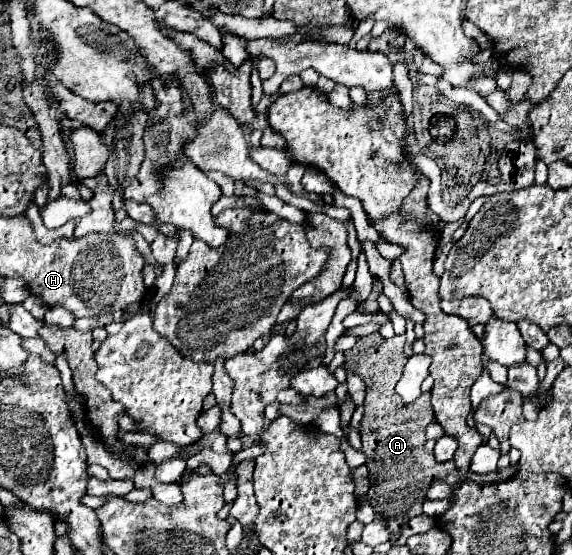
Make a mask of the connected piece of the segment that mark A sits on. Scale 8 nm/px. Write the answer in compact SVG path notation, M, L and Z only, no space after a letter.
M369 335L359 337L355 343L355 349L345 351L345 371L357 373L367 385L367 397L365 397L365 411L361 421L361 443L363 453L367 457L367 469L369 469L369 493L367 501L375 509L377 515L381 515L391 527L401 529L409 523L409 519L421 515L421 505L425 501L427 489L437 481L439 475L443 475L445 483L449 479L459 479L459 471L453 461L437 463L431 453L425 453L425 427L435 419L431 409L431 393L424 392L411 403L409 407L401 401L401 397L395 393L395 385L399 381L399 375L403 373L403 367L407 363L407 357L403 353L403 341L385 341L381 335Z

